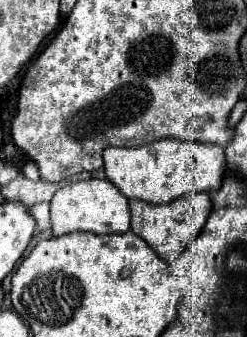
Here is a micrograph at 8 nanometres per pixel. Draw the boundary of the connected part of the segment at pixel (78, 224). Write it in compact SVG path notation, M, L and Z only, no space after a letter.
M87 179L61 187L51 199L53 235L67 235L75 231L89 231L95 235L127 233L129 231L129 205L127 197L107 179Z

